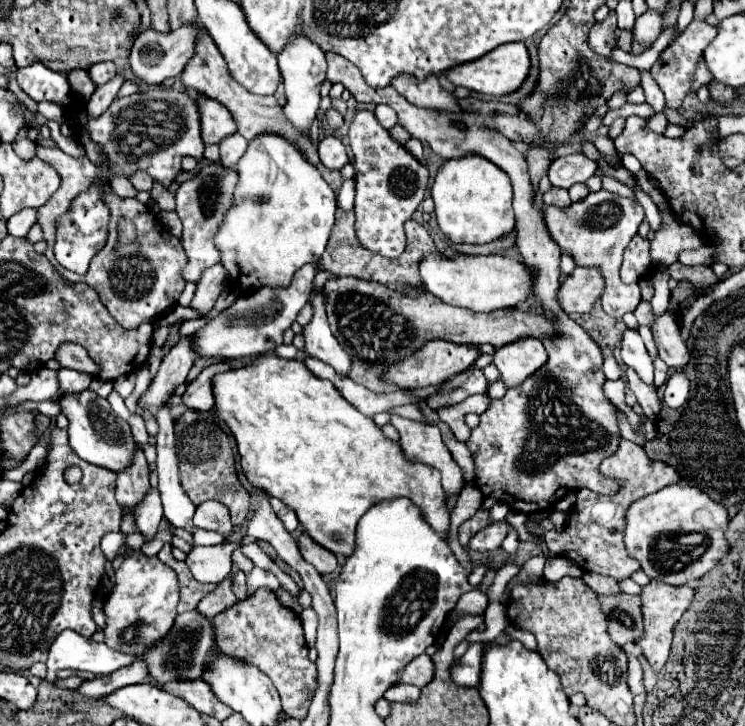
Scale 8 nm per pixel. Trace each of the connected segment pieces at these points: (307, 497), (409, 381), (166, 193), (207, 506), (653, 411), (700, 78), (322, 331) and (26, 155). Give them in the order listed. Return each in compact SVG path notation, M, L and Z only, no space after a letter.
M274 353L260 355L254 363L218 373L214 379L214 399L218 417L230 427L238 441L242 457L242 469L246 479L292 507L306 533L324 549L334 555L350 557L356 545L356 525L360 517L384 499L408 497L420 511L426 523L442 537L450 531L450 511L446 505L446 493L440 485L440 473L418 461L408 461L402 447L384 437L382 429L366 415L362 415L352 403L348 403L340 391L324 379L312 375L312 371L300 359L280 359Z
M436 339L436 341L426 343L426 347L418 349L418 353L414 353L410 359L404 359L402 363L388 367L388 371L384 373L384 381L394 383L402 389L418 389L418 387L438 385L438 383L452 379L456 373L466 371L480 355L482 355L480 349L474 347L474 345L456 345L456 343L450 343L450 341Z
M154 181L150 191L151 199L158 204L161 210L174 211L176 208L174 195L163 185Z
M206 501L196 507L194 515L194 525L200 529L210 529L210 531L220 531L224 535L230 535L234 531L232 521L230 521L230 511L226 505L218 501Z
M628 369L626 375L628 375L628 385L634 391L642 411L646 413L646 417L648 419L656 419L660 415L660 407L662 407L662 403L658 399L658 393L656 393L656 387L650 387L650 385L642 383L642 379L632 369Z
M700 57L700 59L698 59L698 67L696 67L696 71L694 71L694 83L692 83L692 91L696 93L700 87L708 85L710 81L712 81L712 73L710 73L710 69L706 67L704 57Z
M314 289L314 295L310 299L314 317L304 327L304 339L306 339L306 351L302 357L316 357L328 365L332 365L338 373L346 375L350 369L350 357L346 351L342 351L340 343L334 339L328 319L326 319L326 295L324 289Z
M26 127L18 133L18 137L16 137L16 141L12 143L12 147L14 147L14 151L16 151L16 155L18 157L22 157L22 161L30 161L32 157L34 157L34 143L32 141L28 141L26 139Z

